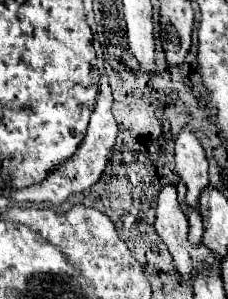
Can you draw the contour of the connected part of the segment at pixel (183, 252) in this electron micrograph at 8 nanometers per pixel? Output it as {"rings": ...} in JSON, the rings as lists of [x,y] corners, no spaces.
{"rings":[[[166,184],[158,192],[158,208],[156,208],[154,226],[156,226],[158,236],[164,240],[164,244],[170,250],[176,270],[186,280],[190,278],[190,270],[194,268],[194,264],[204,262],[204,260],[212,260],[212,250],[206,248],[202,242],[198,246],[190,244],[188,220],[182,214],[182,210],[178,208],[174,184]]]}

